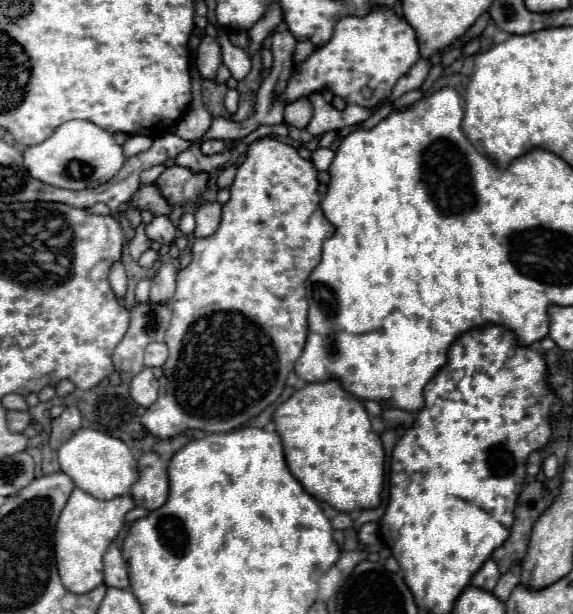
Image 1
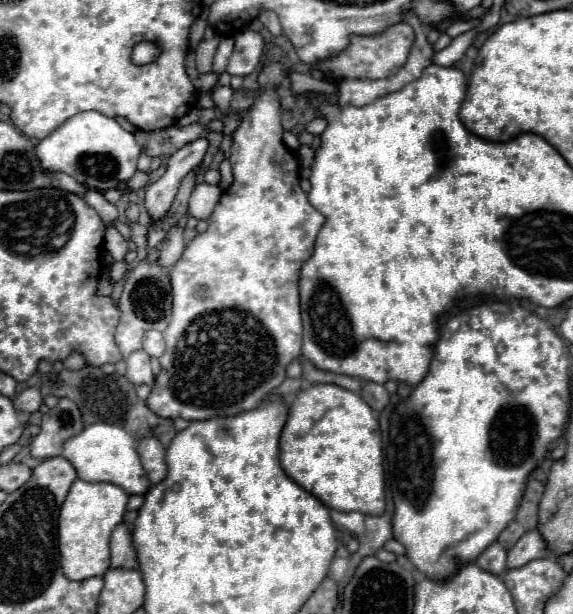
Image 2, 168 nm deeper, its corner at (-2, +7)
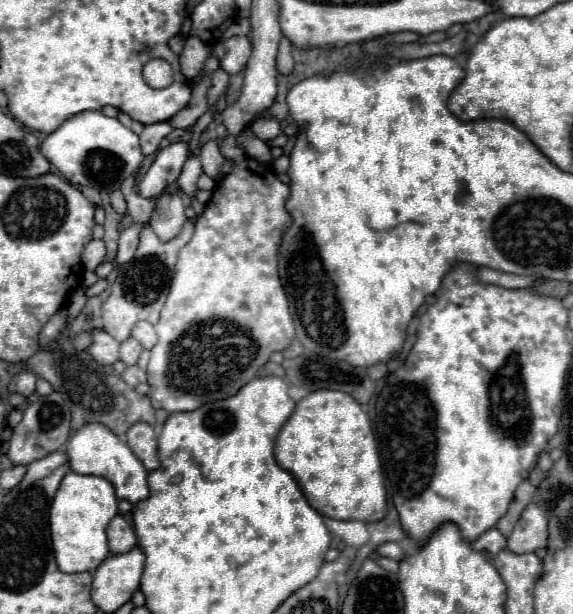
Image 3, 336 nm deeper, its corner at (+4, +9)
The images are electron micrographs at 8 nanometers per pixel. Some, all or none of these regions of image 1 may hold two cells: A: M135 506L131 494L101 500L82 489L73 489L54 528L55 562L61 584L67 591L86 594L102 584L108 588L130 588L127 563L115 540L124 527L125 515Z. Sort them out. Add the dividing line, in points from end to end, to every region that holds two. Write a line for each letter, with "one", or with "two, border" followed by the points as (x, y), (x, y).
A: two, border (114, 543), (106, 549), (102, 557), (104, 583)

